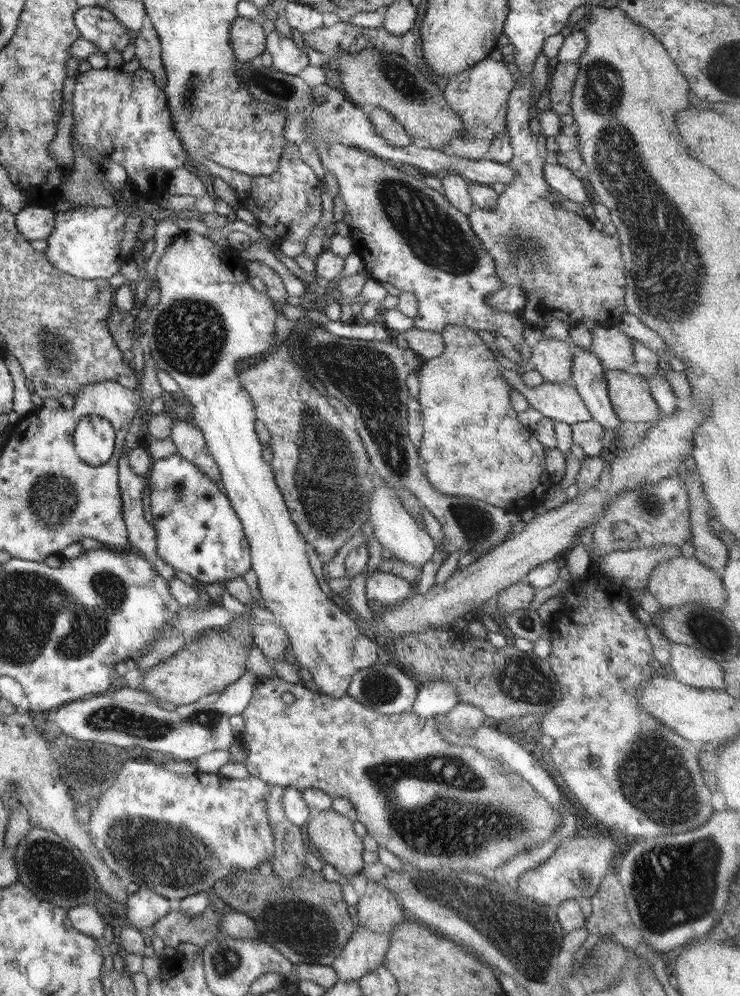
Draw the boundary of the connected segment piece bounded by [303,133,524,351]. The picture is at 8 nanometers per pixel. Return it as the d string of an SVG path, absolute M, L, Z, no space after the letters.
M310 133L305 134L304 141L303 146L316 149L325 171L332 172L338 180L339 191L346 204L341 221L350 228L353 251L362 258L368 276L388 282L401 292L412 292L418 299L418 312L413 318L416 328L441 333L449 324L455 324L472 330L495 331L505 336L519 351L523 343L522 313L499 312L488 305L490 294L496 294L504 285L497 277L492 257L473 233L466 214L456 210L444 195L426 185L423 179L403 173L391 162L344 144L326 144L322 139L314 142Z

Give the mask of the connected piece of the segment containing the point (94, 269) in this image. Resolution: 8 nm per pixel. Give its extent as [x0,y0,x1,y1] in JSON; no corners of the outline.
[44,205,140,280]

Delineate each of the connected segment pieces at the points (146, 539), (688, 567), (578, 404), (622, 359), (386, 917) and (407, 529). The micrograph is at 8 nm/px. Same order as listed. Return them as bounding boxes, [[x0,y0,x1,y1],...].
[[118,453,175,582],[645,554,724,610],[500,365,592,425],[592,325,636,373],[356,880,409,932],[368,483,437,567]]

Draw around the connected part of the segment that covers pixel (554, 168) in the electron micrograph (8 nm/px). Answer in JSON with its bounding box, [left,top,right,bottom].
[543,164,591,205]

